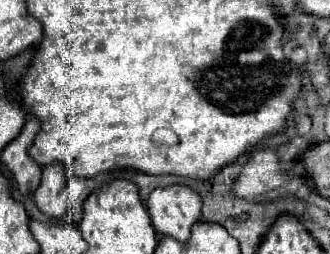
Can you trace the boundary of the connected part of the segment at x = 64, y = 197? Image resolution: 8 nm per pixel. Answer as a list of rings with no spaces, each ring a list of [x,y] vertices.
[[[54,163],[42,169],[40,187],[34,191],[34,203],[42,213],[58,219],[72,203],[80,199],[82,189],[82,181],[70,181],[66,165]]]

